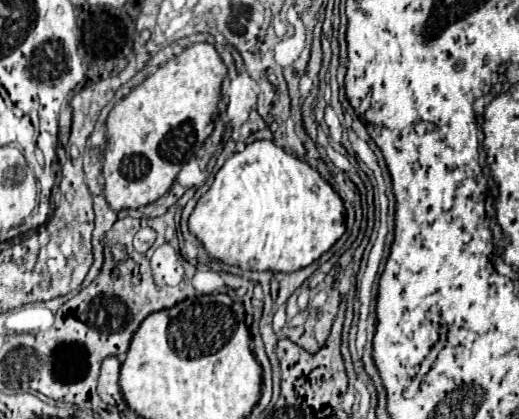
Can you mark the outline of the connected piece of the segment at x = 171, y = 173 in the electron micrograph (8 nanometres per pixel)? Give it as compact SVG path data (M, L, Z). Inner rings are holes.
M194 43L180 55L164 63L154 75L146 77L144 83L134 87L122 101L114 105L106 121L106 149L102 169L104 195L114 211L150 205L170 191L178 171L198 153L198 149L214 129L214 119L218 117L220 103L220 85L226 73L228 69L214 45Z

